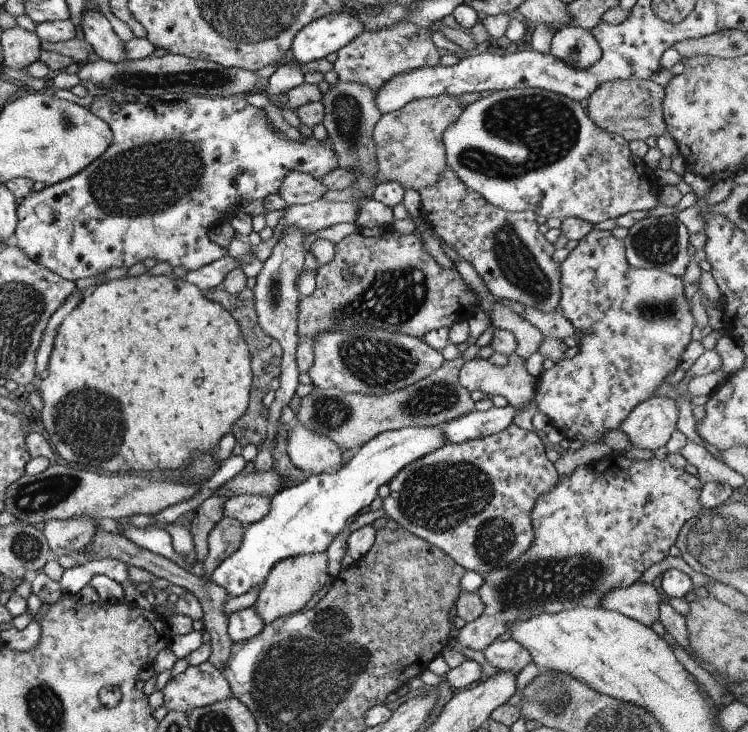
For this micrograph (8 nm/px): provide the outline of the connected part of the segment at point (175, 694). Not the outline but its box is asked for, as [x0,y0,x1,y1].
[162,661,232,714]

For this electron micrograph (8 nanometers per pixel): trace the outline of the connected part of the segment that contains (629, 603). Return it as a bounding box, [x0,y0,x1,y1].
[598,582,659,627]

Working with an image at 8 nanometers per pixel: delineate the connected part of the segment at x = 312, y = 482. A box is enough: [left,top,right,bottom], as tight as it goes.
[210,426,444,597]

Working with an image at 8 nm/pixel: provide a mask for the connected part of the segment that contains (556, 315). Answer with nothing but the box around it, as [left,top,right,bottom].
[519,309,579,341]

